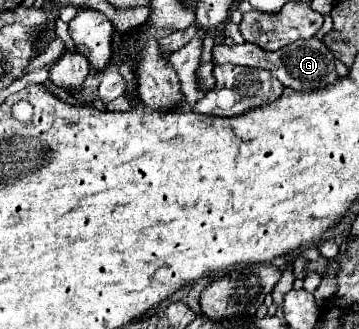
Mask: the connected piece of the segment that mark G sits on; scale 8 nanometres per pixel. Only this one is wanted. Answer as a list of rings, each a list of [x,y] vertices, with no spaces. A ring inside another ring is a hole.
[[[303,40],[303,42],[295,42],[293,46],[285,46],[277,52],[265,52],[261,50],[259,46],[251,44],[251,42],[245,42],[245,44],[233,44],[233,46],[227,46],[227,44],[215,44],[213,46],[213,62],[215,64],[241,64],[241,66],[261,66],[261,68],[267,68],[275,74],[275,78],[287,86],[287,88],[293,88],[293,90],[313,90],[313,88],[319,88],[319,86],[327,86],[331,82],[337,82],[337,72],[335,72],[335,58],[333,54],[327,50],[327,46],[321,42],[321,40]]]

